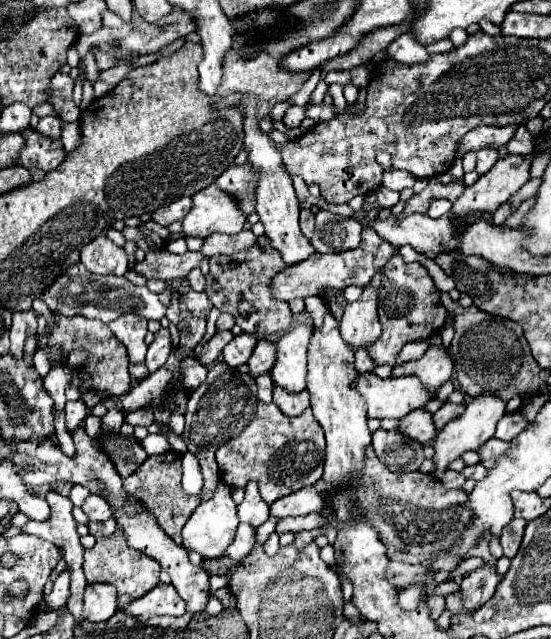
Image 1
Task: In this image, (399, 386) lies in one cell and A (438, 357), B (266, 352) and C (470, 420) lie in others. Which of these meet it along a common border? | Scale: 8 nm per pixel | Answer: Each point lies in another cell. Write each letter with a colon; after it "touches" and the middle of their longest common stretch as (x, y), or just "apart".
A: touches (417, 378)
B: apart
C: apart

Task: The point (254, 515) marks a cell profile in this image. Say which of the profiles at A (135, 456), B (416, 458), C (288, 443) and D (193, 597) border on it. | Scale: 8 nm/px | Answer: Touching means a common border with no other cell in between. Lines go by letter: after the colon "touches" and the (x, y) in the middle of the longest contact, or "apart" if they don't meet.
A: apart
B: apart
C: touches (258, 491)
D: apart

